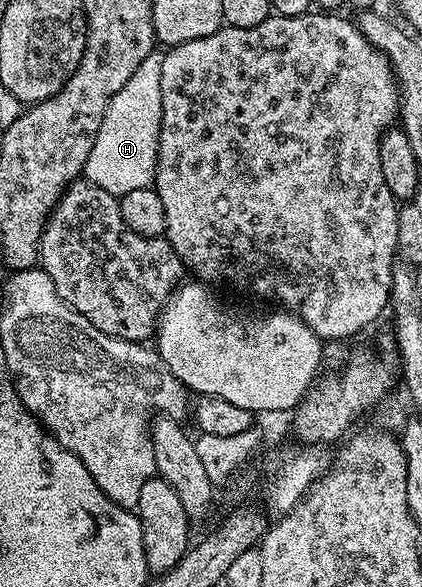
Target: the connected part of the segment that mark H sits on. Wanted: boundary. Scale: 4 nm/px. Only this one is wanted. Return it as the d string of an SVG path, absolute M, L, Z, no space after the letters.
M156 48L132 72L124 88L110 98L96 132L96 144L88 152L85 181L104 188L104 192L121 196L136 192L136 188L151 188L158 167L158 141L162 127L162 97L160 96L160 68L164 53Z

